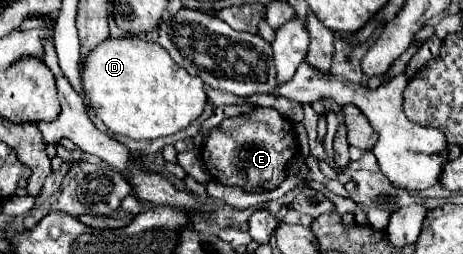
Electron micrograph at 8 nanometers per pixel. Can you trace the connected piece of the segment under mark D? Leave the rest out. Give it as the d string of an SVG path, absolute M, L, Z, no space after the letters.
M107 38L87 56L85 62L79 64L79 68L85 94L105 126L133 140L155 140L185 130L203 114L207 104L203 80L199 80L199 76L191 76L187 70L175 64L167 50L163 50L157 42L145 42L141 38Z

